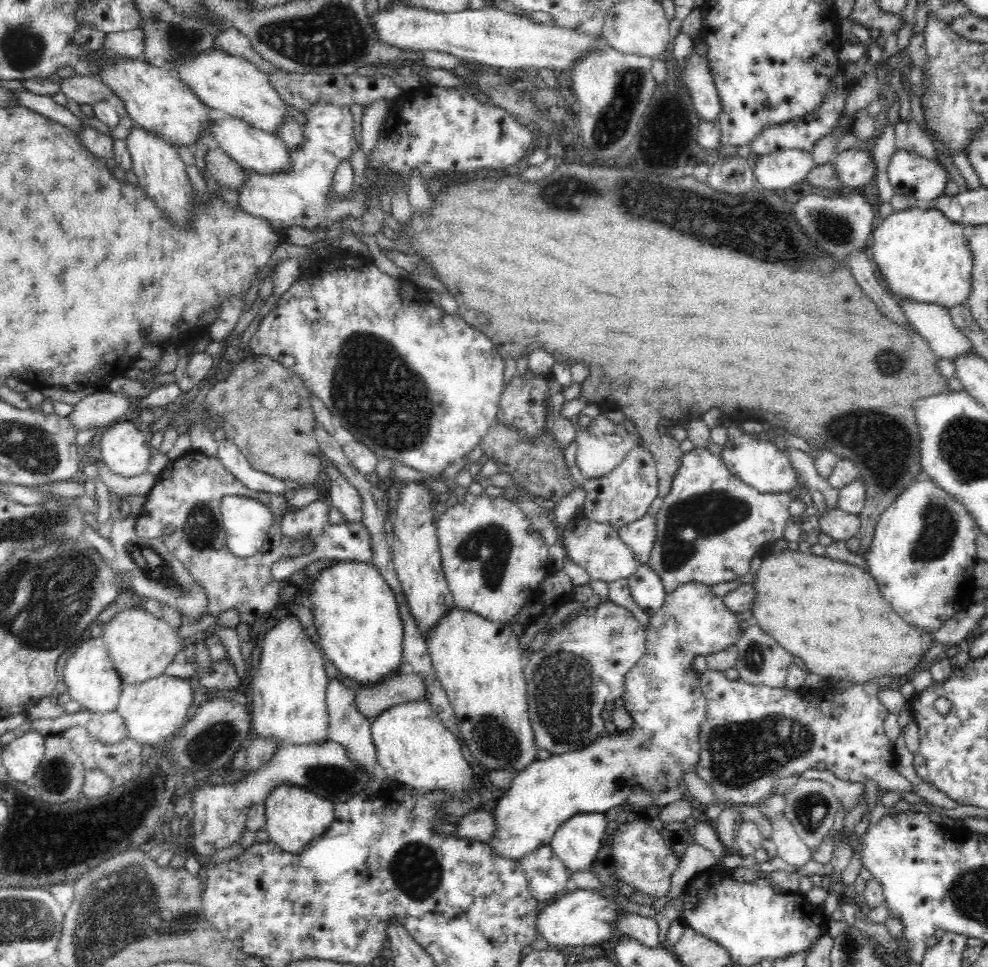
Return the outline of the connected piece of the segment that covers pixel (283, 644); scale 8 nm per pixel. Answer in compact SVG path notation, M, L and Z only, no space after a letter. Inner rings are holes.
M296 616L280 620L265 633L262 644L262 658L258 671L250 674L249 709L253 735L264 738L275 738L279 742L290 744L308 744L308 742L326 742L329 715L325 703L328 674L325 670L325 657L316 642L308 635L306 629Z

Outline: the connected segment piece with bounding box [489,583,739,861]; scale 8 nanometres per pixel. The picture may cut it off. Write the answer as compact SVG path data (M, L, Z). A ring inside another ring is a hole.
M688 583L666 595L662 608L650 617L646 628L645 654L625 675L622 708L631 715L633 728L602 733L580 750L551 754L517 771L511 788L492 804L491 811L497 829L489 840L490 846L500 856L518 861L532 850L549 845L558 826L576 814L604 814L614 806L625 804L636 785L646 789L656 800L660 794L684 781L684 774L696 773L701 751L699 734L702 734L708 706L706 696L702 693L700 675L692 667L693 659L699 655L706 657L716 654L735 645L739 635L738 625L736 613L728 610L721 597L714 595L708 586Z

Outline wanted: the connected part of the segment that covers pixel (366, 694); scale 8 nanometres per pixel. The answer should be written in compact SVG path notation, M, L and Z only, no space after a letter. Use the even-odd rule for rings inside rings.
M396 673L380 684L356 687L354 696L358 713L369 720L378 717L391 706L424 699L425 687L418 674L405 676Z

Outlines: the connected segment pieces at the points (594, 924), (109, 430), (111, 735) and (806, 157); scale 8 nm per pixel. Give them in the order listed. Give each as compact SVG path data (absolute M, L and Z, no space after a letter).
M577 889L559 899L541 905L536 914L537 934L545 940L549 948L558 950L566 946L595 946L610 938L616 932L616 914L620 906L602 897L591 889Z
M131 419L106 427L97 447L106 467L126 478L144 473L154 453Z
M116 711L107 714L86 712L85 717L90 736L98 739L102 744L118 744L127 738L126 726Z
M798 148L784 149L757 157L754 175L764 190L783 192L804 181L814 166L810 152Z

